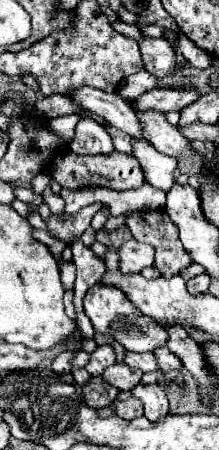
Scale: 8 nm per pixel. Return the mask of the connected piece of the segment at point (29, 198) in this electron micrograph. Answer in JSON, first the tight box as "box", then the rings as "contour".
{"box":[16,186,44,206],"contour":[[[16,186],[16,198],[18,200],[22,200],[22,202],[26,202],[26,204],[36,204],[36,206],[40,206],[40,204],[44,204],[44,198],[42,198],[42,194],[36,194],[30,186]]]}

